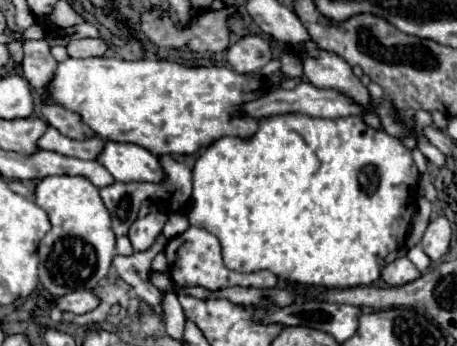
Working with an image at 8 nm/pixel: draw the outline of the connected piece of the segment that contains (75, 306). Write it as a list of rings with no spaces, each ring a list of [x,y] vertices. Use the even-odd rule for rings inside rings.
[[[74,291],[70,295],[64,295],[58,299],[58,307],[62,311],[72,311],[76,315],[84,315],[88,311],[94,311],[100,305],[100,297],[94,291]]]

